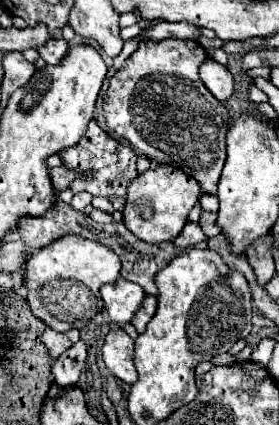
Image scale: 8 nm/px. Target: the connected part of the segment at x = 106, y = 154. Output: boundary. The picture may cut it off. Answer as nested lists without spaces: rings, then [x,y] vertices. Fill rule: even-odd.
[[[92,120],[88,124],[88,130],[86,130],[86,136],[72,148],[66,148],[66,150],[60,150],[58,152],[62,156],[62,162],[64,166],[70,166],[74,170],[78,170],[78,178],[76,182],[72,182],[70,190],[72,192],[90,192],[92,196],[104,196],[112,202],[114,210],[124,210],[126,206],[126,194],[128,194],[128,184],[138,176],[136,172],[136,162],[138,156],[132,148],[112,140],[98,124],[96,120]],[[86,172],[92,172],[90,176],[86,176]]]

